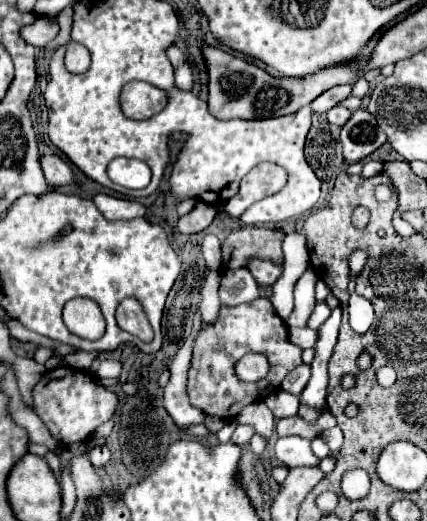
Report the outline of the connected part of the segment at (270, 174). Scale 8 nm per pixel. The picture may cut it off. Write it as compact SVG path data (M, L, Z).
M262 162L258 166L254 166L242 180L240 184L240 192L230 198L224 206L224 212L232 218L240 218L240 214L252 206L254 202L276 194L284 182L288 180L288 174L284 174L282 166L276 166L272 162Z

